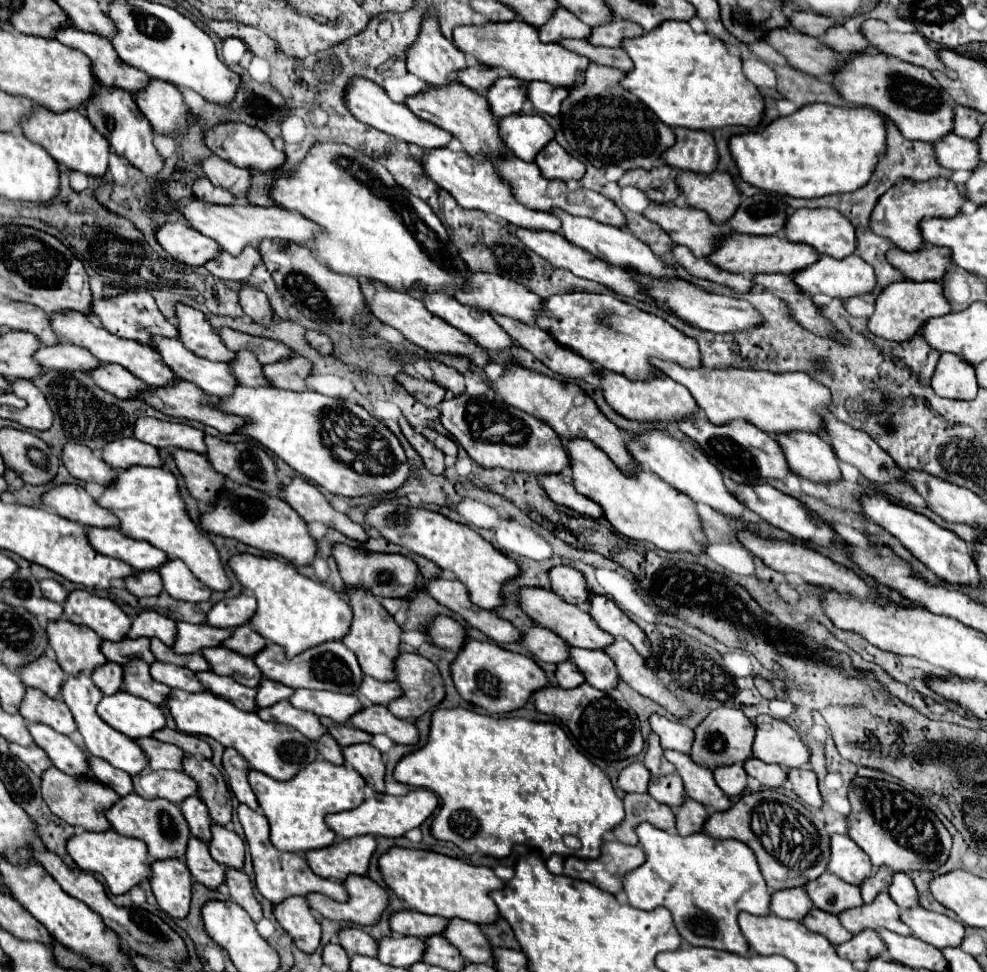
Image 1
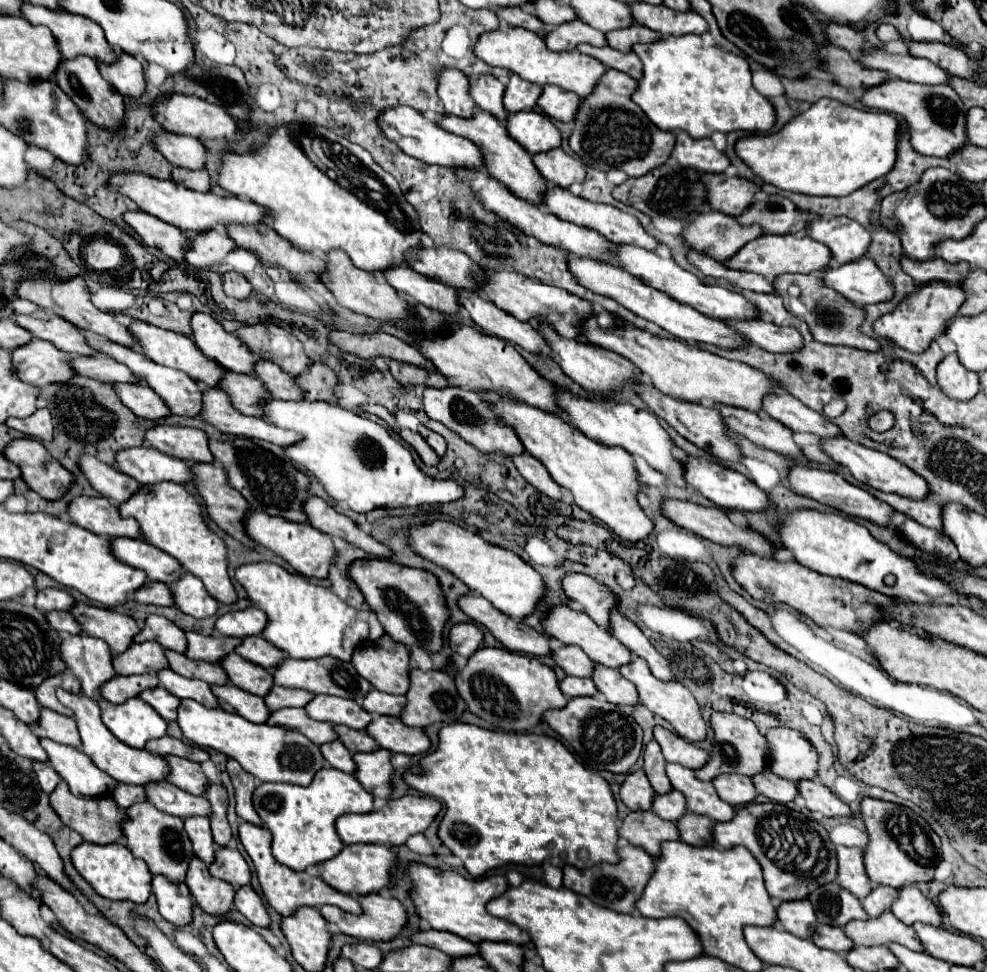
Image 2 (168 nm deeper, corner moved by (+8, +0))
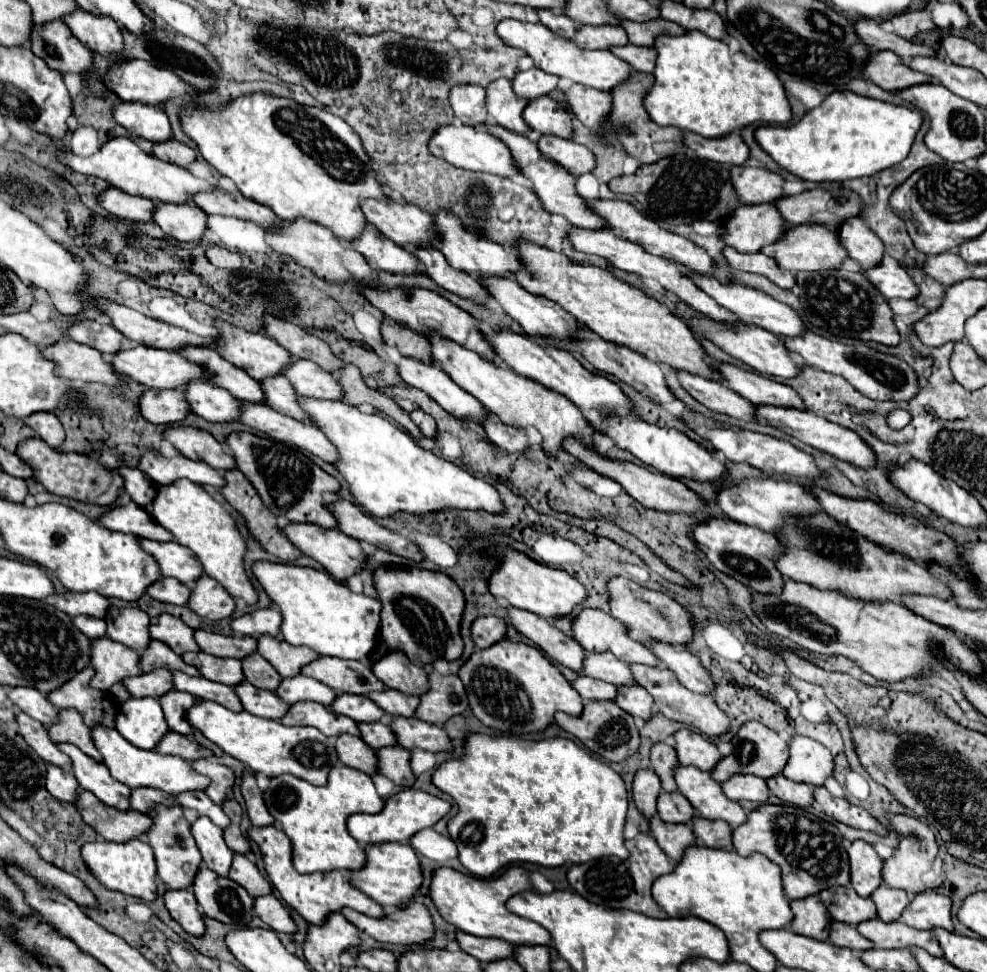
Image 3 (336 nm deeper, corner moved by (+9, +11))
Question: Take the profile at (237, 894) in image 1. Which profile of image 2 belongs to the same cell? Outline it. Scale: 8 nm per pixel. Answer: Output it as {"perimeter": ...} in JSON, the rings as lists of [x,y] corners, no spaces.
{"perimeter":[[[244,885],[244,887],[236,889],[234,905],[252,925],[258,925],[258,927],[270,925],[270,917],[266,913],[266,907],[262,905],[262,899],[254,893],[254,889],[250,885]]]}

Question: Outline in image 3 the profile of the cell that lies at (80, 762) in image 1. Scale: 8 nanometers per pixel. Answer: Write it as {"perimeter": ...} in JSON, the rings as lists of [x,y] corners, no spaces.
{"perimeter":[[[57,744],[57,746],[61,752],[65,752],[73,760],[71,770],[83,790],[93,792],[103,804],[111,804],[111,808],[119,808],[123,812],[131,808],[129,804],[131,788],[111,778],[109,768],[105,764],[99,764],[93,758],[87,758],[87,754],[83,754],[73,744]]]}

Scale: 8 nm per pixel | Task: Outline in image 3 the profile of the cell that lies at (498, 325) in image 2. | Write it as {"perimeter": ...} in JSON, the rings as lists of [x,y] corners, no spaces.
{"perimeter":[[[409,248],[417,260],[423,264],[423,274],[427,274],[437,286],[463,296],[463,298],[485,298],[489,292],[485,286],[475,278],[467,276],[467,272],[459,272],[447,264],[445,256],[435,248]]]}

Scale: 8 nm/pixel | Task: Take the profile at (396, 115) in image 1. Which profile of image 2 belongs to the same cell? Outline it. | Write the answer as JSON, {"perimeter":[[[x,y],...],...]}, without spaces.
{"perimeter":[[[398,105],[398,107],[382,109],[378,113],[376,121],[378,121],[378,127],[382,129],[382,133],[386,135],[386,139],[396,143],[404,153],[408,153],[424,163],[444,165],[444,167],[482,167],[482,155],[472,141],[458,137],[450,131],[444,131],[442,127],[428,121],[412,107]]]}

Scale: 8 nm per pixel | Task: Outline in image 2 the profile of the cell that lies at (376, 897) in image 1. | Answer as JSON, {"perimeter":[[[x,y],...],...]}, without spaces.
{"perimeter":[[[372,893],[372,895],[356,895],[362,913],[360,915],[348,915],[346,911],[340,911],[338,907],[320,907],[320,915],[324,915],[324,919],[332,925],[336,925],[336,931],[346,933],[354,939],[362,939],[362,941],[388,941],[392,939],[406,923],[406,911],[402,907],[402,903],[394,897],[384,897],[380,893]]]}

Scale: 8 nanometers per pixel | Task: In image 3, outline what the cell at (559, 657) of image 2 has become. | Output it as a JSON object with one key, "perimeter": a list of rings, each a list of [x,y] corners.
{"perimeter":[[[589,652],[585,658],[585,674],[603,682],[609,682],[613,686],[635,686],[635,678],[631,676],[631,668],[615,658],[611,652],[593,654]]]}

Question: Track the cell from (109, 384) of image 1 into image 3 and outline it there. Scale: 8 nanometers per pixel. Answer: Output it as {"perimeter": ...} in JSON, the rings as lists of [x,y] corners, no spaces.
{"perimeter":[[[147,390],[139,406],[143,418],[153,424],[177,424],[191,412],[183,390]]]}

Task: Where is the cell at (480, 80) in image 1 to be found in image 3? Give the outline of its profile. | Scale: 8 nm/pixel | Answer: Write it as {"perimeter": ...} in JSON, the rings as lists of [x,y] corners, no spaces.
{"perimeter":[[[505,78],[495,80],[489,88],[487,88],[487,112],[491,116],[491,120],[507,130],[515,130],[521,136],[529,136],[529,128],[523,120],[523,108],[529,102],[515,96],[511,82]]]}

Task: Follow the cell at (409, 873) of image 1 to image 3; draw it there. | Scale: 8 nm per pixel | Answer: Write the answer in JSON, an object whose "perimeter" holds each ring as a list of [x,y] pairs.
{"perimeter":[[[439,868],[431,880],[431,898],[439,908],[441,916],[455,924],[461,932],[481,938],[501,938],[513,946],[549,946],[551,934],[537,922],[521,918],[507,910],[507,900],[519,892],[535,890],[529,872],[525,868],[509,868],[505,874],[497,878],[475,878],[469,874],[461,874],[453,868]]]}

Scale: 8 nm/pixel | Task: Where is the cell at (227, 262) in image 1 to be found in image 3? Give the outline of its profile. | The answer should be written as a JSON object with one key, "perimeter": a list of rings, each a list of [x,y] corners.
{"perimeter":[[[157,204],[153,212],[155,224],[179,242],[199,242],[207,230],[207,216],[195,204]]]}

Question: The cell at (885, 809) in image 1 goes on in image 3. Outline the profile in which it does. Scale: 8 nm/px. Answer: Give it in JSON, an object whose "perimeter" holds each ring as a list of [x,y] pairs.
{"perimeter":[[[893,816],[891,826],[899,834],[899,848],[895,856],[889,858],[883,866],[885,884],[891,888],[901,888],[909,894],[919,894],[939,888],[943,884],[943,868],[941,868],[943,862],[939,858],[939,848],[931,828],[925,822],[909,816]]]}

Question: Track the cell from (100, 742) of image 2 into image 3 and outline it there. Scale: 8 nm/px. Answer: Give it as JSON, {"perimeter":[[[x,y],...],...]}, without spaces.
{"perimeter":[[[97,726],[97,728],[91,728],[91,736],[93,736],[97,750],[103,754],[103,762],[109,768],[111,776],[115,780],[123,782],[125,786],[129,786],[131,790],[135,790],[135,788],[157,788],[157,790],[163,790],[167,794],[177,796],[181,792],[193,792],[193,790],[201,792],[209,784],[209,780],[205,776],[197,774],[191,768],[191,764],[187,764],[179,756],[163,756],[159,752],[139,750],[131,742],[127,742],[123,736],[119,736],[117,730]]]}

